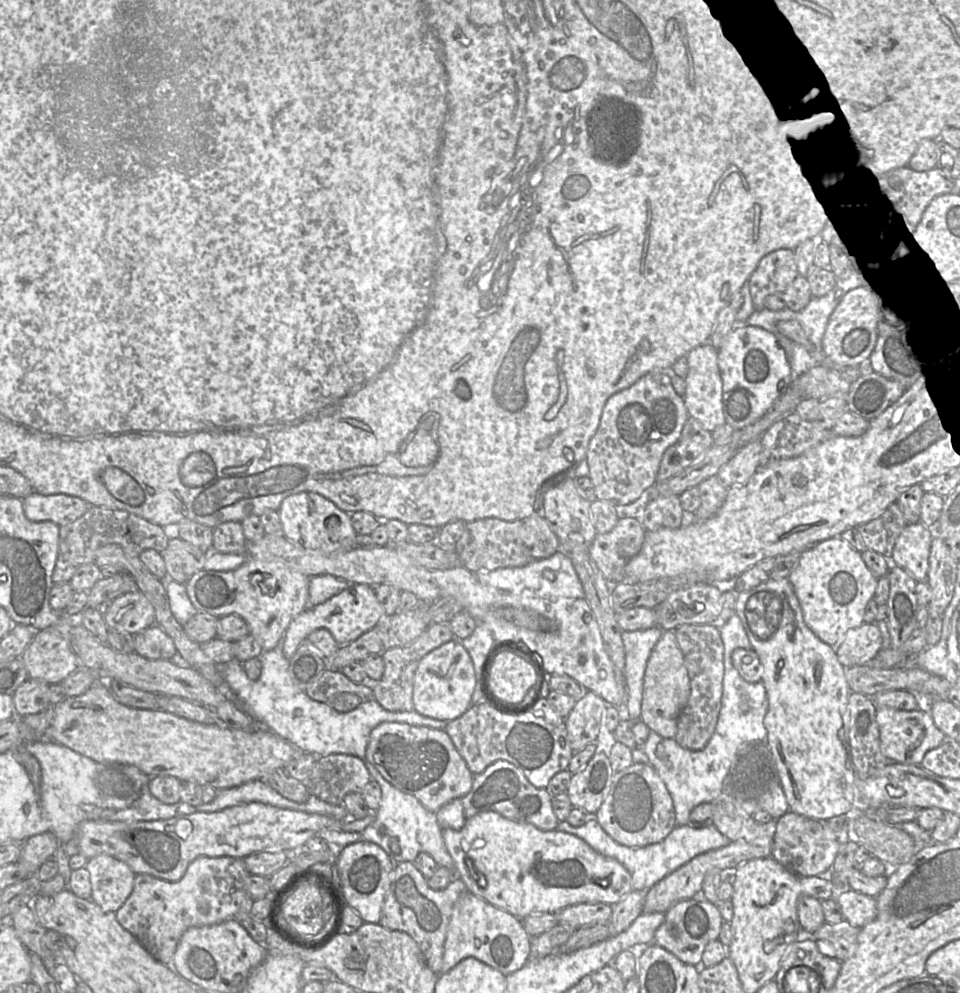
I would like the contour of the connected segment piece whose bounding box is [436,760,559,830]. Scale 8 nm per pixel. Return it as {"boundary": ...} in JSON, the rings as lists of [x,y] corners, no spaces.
{"boundary":[[[497,760],[482,773],[475,774],[471,790],[443,805],[436,816],[442,830],[460,830],[468,819],[485,811],[498,812],[508,819],[530,823],[541,830],[554,830],[559,823],[552,808],[550,792],[533,786],[519,768],[506,760]]]}

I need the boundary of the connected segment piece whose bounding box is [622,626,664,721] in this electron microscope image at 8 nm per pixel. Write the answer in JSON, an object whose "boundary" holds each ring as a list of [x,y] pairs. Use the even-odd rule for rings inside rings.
{"boundary":[[[660,627],[622,631],[625,650],[626,705],[632,721],[641,717],[644,675],[651,652],[663,634]]]}

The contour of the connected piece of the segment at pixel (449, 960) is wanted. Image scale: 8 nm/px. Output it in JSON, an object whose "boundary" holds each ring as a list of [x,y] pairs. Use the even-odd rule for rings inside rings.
{"boundary":[[[467,891],[453,907],[446,932],[441,973],[450,971],[467,957],[474,957],[504,974],[510,974],[522,968],[530,958],[531,939],[521,919]]]}

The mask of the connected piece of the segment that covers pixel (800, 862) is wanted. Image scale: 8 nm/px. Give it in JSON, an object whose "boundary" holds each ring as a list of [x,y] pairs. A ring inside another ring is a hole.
{"boundary":[[[789,810],[776,820],[771,857],[799,876],[828,875],[838,852],[853,837],[847,817],[812,819]]]}

